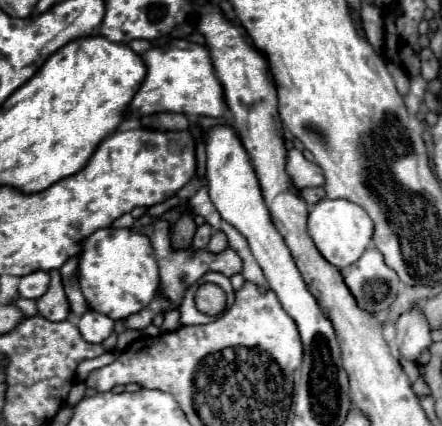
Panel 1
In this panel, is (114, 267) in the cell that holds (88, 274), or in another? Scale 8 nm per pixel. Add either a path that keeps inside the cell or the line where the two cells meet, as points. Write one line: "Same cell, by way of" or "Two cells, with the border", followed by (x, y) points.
Same cell, by way of (103, 269)

